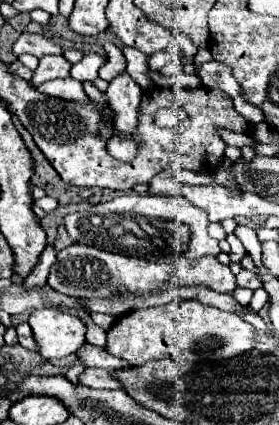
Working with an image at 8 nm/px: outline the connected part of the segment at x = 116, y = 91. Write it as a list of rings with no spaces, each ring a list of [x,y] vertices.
[[[123,72],[109,82],[105,94],[113,110],[115,128],[121,130],[123,134],[133,134],[139,124],[139,106],[143,90],[131,80],[127,72]]]

